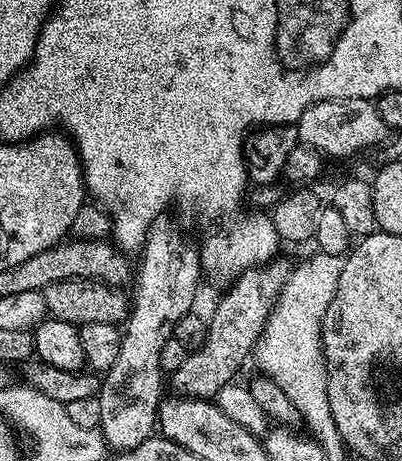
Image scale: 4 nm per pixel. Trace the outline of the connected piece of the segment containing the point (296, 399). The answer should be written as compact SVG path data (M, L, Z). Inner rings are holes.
M314 252L307 262L295 265L252 351L253 361L258 361L259 368L282 389L282 398L299 410L301 421L306 422L313 437L323 444L336 438L337 428L326 395L328 380L322 321L327 321L342 264L343 259L337 254Z

